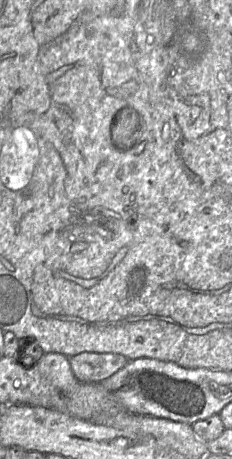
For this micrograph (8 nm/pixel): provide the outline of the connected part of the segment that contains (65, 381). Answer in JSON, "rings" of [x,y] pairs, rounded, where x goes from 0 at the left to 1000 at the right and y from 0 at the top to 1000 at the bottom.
{"rings":[[[190,769],[151,793],[172,813],[224,832],[263,861],[267,852],[293,852],[293,845],[341,834],[302,802],[289,776],[250,769]]]}

